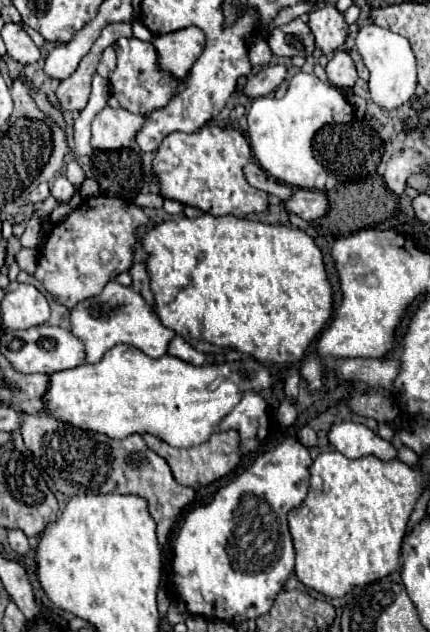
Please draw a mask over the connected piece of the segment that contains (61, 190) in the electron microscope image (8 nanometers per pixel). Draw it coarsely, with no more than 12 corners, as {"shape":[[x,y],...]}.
{"shape":[[66,175],[54,181],[52,195],[60,201],[72,199],[76,187]]}

